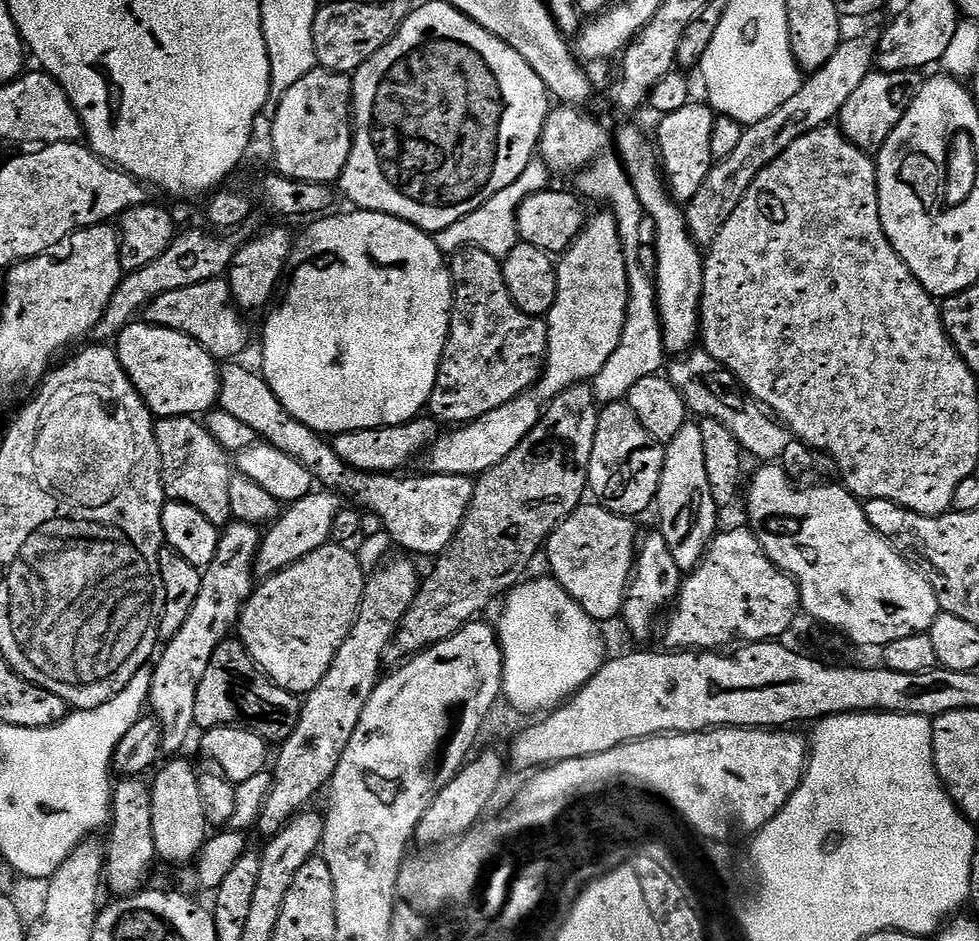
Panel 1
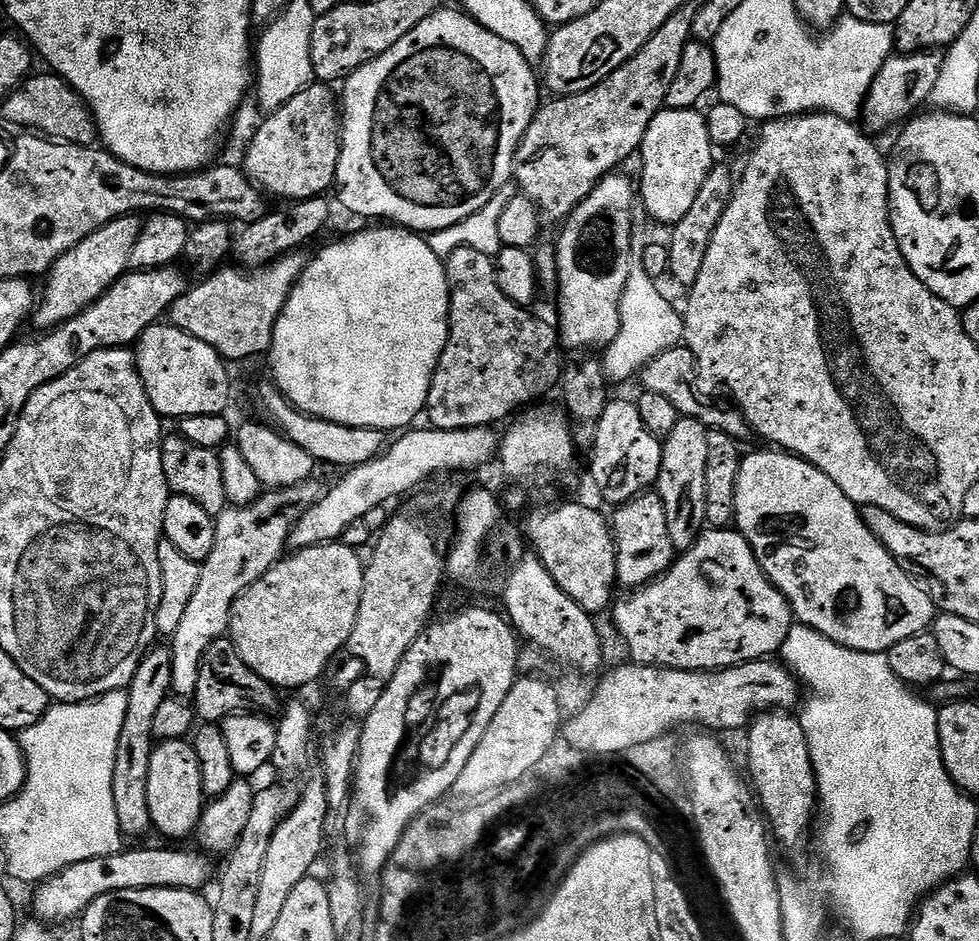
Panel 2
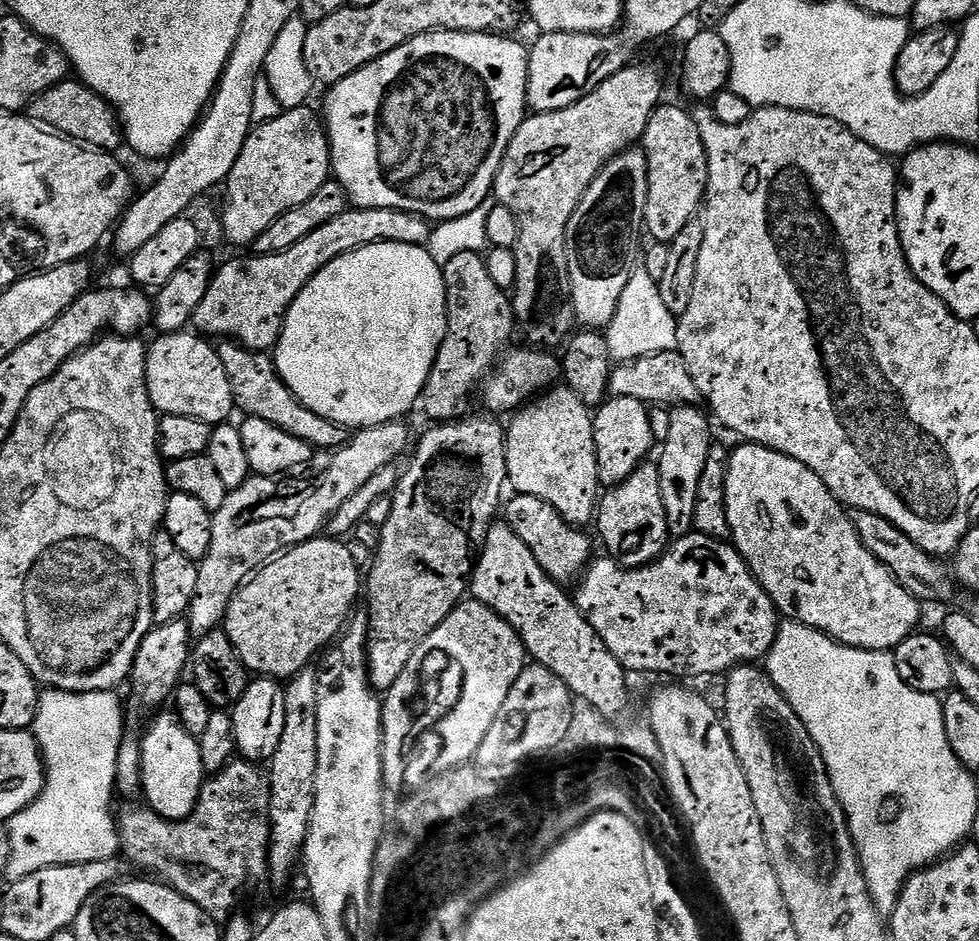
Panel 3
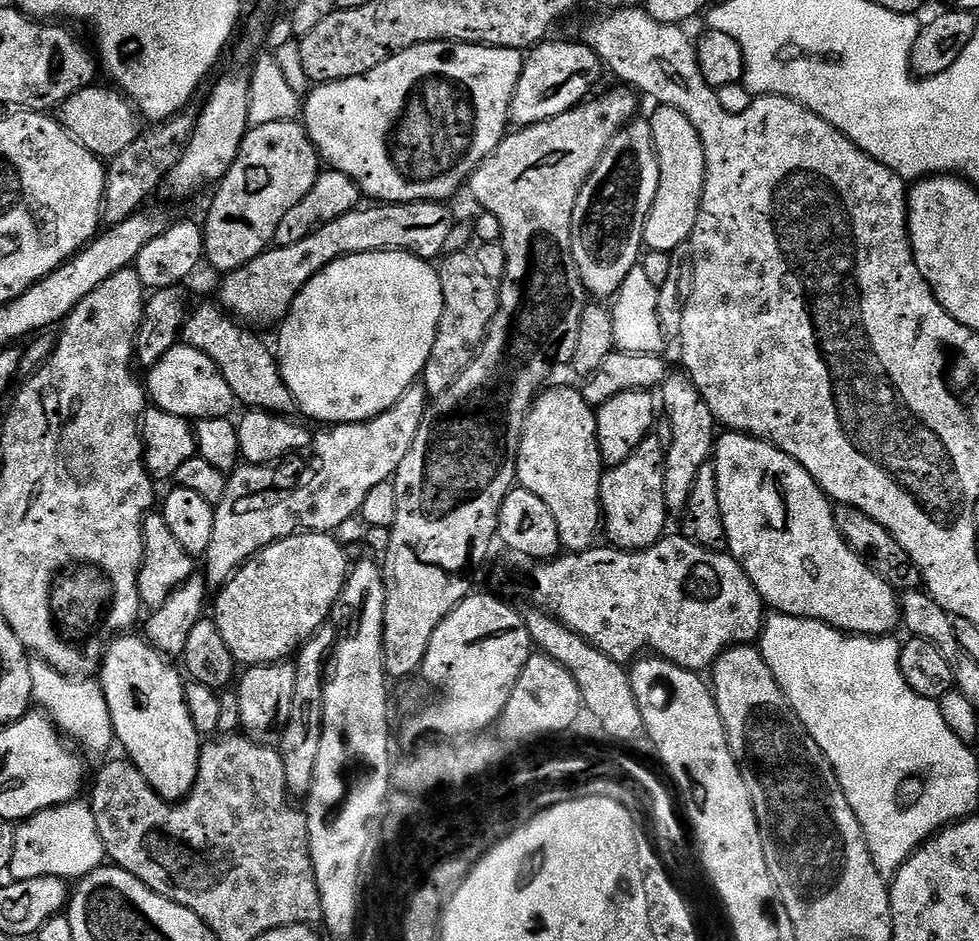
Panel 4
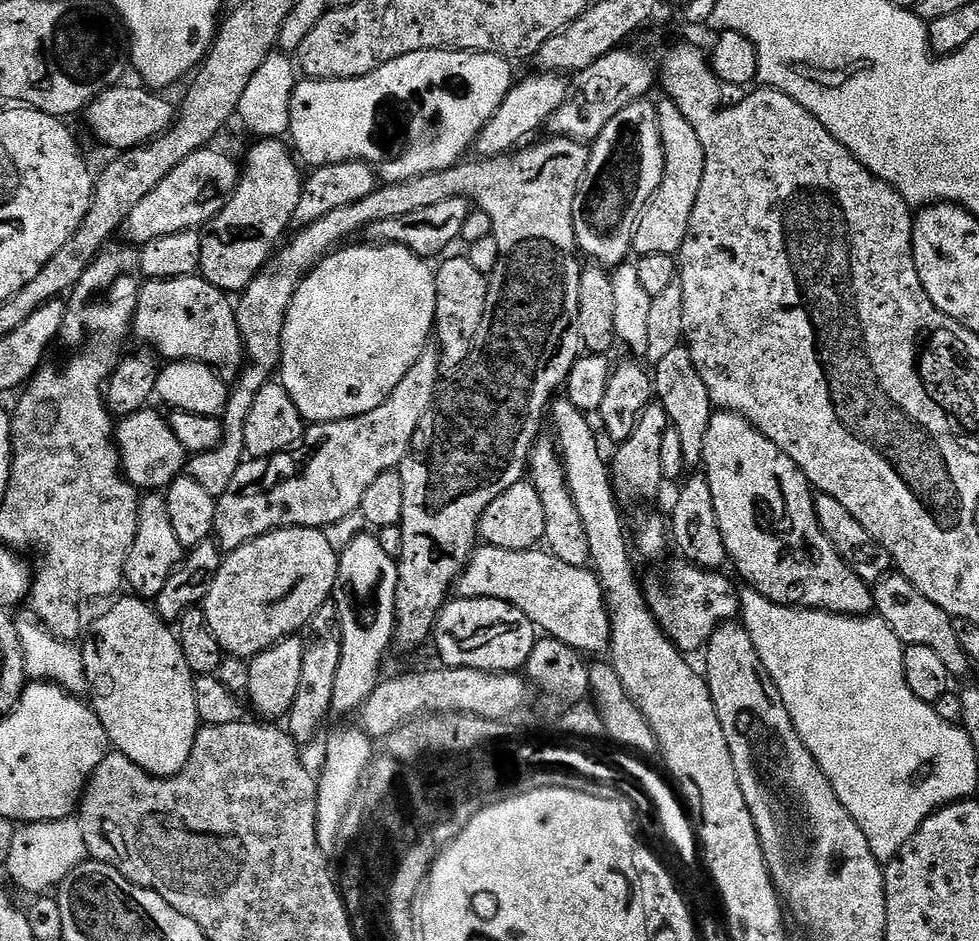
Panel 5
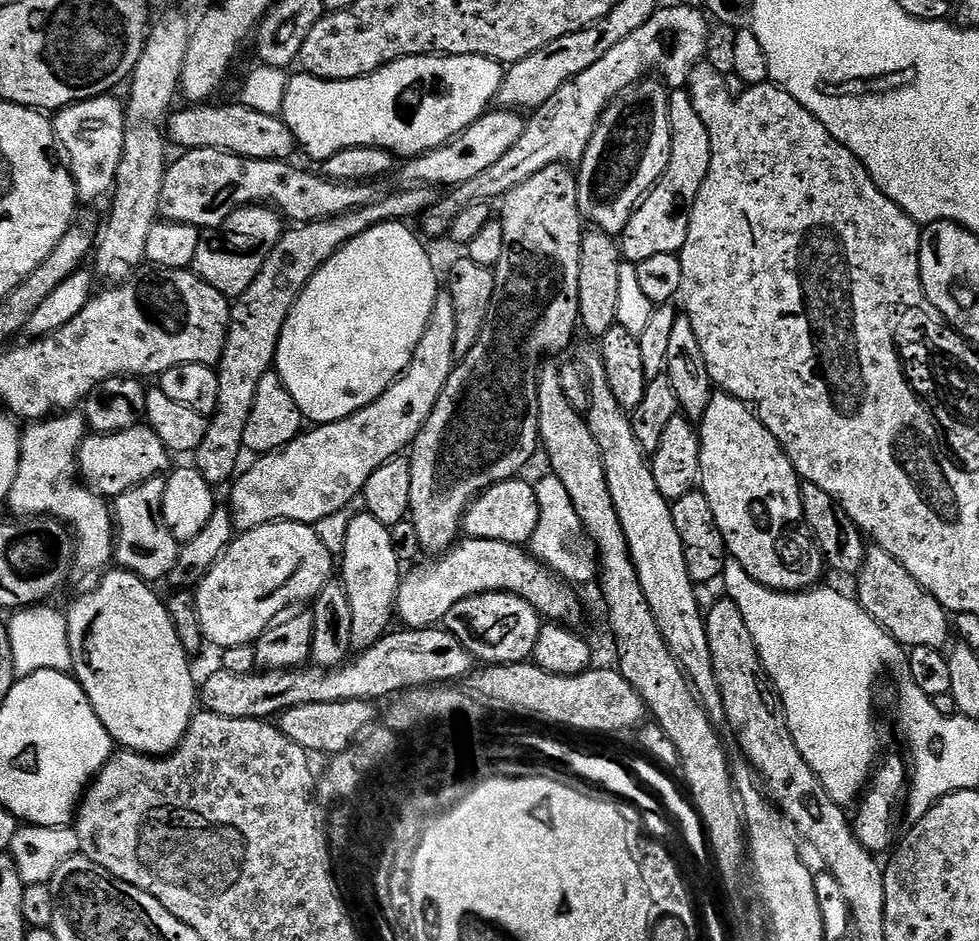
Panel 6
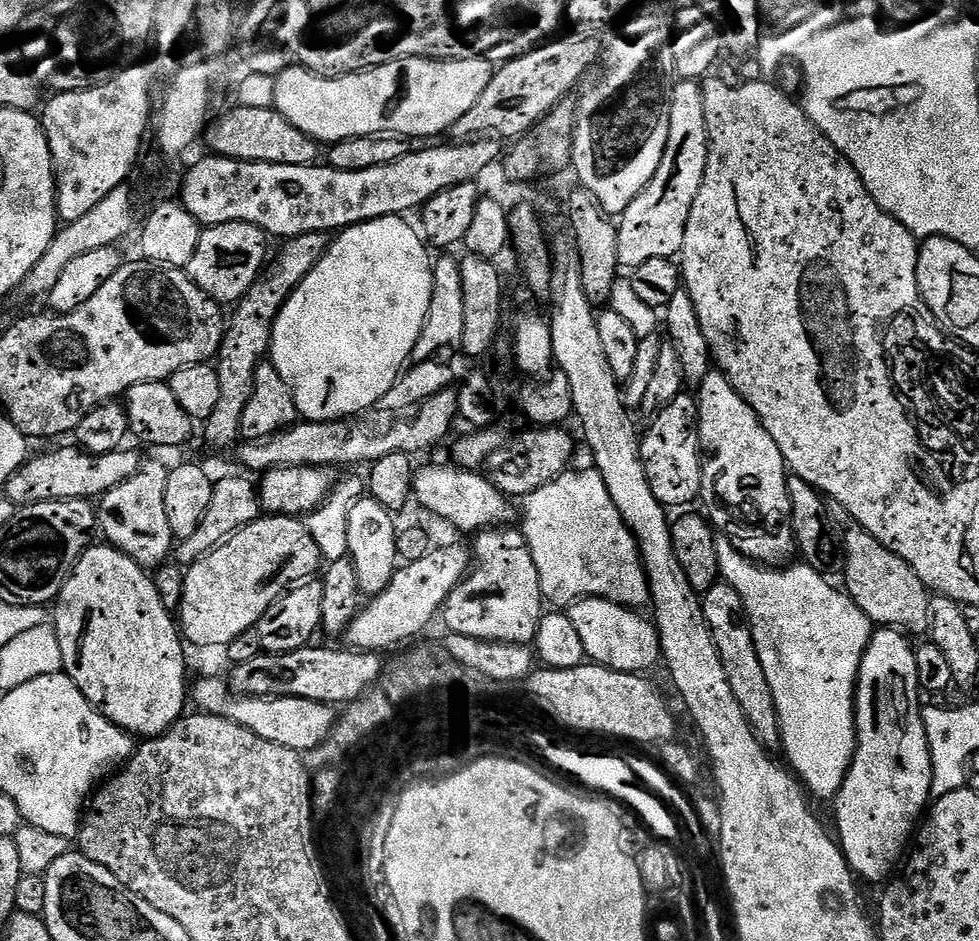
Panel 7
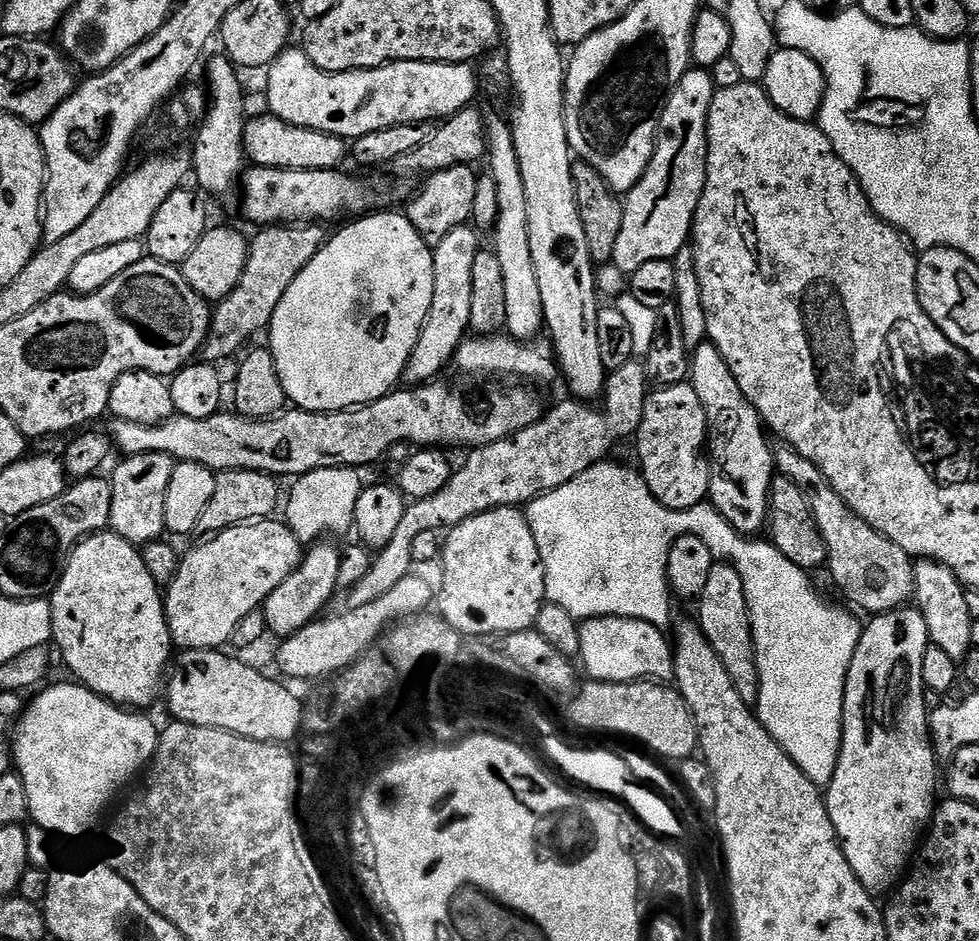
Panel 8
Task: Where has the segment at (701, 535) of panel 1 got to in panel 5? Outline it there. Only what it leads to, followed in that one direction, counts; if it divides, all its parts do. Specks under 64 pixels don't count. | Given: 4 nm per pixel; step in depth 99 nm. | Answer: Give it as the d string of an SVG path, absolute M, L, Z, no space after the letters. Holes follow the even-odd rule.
M686 346L670 350L670 354L655 361L654 396L666 410L671 428L678 430L685 465L699 465L704 459L706 430L710 426L714 405L706 390L706 382L702 382L702 374L698 374L698 366L694 366L694 358L690 358L690 350Z

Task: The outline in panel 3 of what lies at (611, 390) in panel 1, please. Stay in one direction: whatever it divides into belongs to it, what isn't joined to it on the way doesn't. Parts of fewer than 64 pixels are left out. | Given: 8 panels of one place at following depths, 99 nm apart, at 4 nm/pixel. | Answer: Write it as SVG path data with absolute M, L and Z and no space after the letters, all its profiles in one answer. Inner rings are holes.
M637 266L630 282L626 282L626 290L622 290L622 298L618 298L618 310L606 329L613 361L637 360L655 352L675 352L678 342L677 319L662 303L658 281L650 278L643 266Z

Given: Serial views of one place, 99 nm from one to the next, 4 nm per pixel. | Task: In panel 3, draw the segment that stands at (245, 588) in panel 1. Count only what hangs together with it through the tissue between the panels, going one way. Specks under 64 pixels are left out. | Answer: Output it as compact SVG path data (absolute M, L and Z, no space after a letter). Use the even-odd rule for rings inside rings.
M393 422L359 429L342 447L317 451L314 456L316 481L293 508L284 508L284 492L276 488L277 481L270 476L253 474L242 486L231 489L226 502L212 513L210 550L206 550L203 560L199 561L198 590L194 590L192 605L186 613L193 637L202 637L221 627L234 594L253 574L281 552L317 539L342 502L374 478L378 470L389 467L407 444L407 426L404 422Z

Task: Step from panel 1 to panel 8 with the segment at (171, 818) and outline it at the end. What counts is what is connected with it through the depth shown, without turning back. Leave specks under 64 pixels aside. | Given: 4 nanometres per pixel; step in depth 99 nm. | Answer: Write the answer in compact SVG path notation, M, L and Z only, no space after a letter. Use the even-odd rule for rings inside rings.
M111 530L85 537L68 557L50 601L53 612L52 640L64 651L64 664L76 675L73 677L79 683L111 704L129 710L144 710L147 704L155 702L156 691L159 688L161 691L162 677L173 659L174 645L164 617L161 585L156 584L150 570L146 570L146 562L137 545Z

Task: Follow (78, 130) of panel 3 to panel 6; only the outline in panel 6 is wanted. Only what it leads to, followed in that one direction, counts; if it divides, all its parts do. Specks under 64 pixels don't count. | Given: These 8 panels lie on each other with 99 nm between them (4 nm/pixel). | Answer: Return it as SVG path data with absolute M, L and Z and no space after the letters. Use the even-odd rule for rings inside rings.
M205 102L199 106L184 106L184 109L173 111L166 121L166 136L173 145L180 147L180 150L190 148L217 148L223 152L229 152L242 158L251 160L283 160L289 159L292 151L297 151L298 145L290 126L284 124L279 115L258 113L257 110L248 109L244 103L220 104L215 108L215 103Z

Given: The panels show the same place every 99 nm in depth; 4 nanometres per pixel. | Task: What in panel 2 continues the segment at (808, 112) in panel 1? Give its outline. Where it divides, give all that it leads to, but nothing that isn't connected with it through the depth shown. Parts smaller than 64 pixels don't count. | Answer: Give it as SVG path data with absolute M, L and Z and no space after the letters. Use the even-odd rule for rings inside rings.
M713 166L706 182L702 182L702 190L698 190L694 207L686 213L682 222L671 225L672 240L668 244L668 270L671 279L676 279L684 287L691 289L692 284L702 271L702 261L706 259L706 250L710 250L710 238L714 238L714 230L718 230L718 222L722 222L722 214L726 214L726 206L730 206L734 191L734 176L728 168Z

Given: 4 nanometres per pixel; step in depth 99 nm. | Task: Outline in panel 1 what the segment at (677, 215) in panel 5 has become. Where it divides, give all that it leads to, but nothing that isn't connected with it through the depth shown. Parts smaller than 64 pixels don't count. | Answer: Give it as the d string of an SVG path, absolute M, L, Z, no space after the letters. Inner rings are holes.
M689 102L680 110L665 115L660 120L660 129L654 132L654 140L658 145L658 155L666 183L675 199L687 202L698 194L702 182L706 182L706 174L713 166L714 157L710 154L710 130L714 130L716 116L707 103Z

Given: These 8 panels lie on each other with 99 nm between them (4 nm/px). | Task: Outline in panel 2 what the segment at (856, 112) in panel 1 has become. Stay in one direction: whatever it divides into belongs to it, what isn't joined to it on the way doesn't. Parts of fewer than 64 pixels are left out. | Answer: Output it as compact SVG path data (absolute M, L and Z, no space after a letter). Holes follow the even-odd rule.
M936 50L906 52L889 56L888 61L882 66L882 70L878 70L868 91L868 97L864 99L862 105L863 127L869 133L877 134L876 132L884 132L887 128L894 127L893 129L895 129L901 122L917 115L931 101L932 91L934 86L938 86L938 74L942 74L943 65L943 55Z

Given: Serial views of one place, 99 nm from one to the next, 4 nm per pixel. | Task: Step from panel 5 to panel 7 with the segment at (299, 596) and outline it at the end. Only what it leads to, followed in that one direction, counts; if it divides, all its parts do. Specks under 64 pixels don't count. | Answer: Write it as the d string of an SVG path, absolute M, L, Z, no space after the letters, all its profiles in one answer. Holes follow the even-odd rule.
M261 515L185 571L184 594L178 609L183 639L200 648L223 649L242 633L253 631L274 601L289 588L311 581L321 568L318 542L310 538L303 519Z

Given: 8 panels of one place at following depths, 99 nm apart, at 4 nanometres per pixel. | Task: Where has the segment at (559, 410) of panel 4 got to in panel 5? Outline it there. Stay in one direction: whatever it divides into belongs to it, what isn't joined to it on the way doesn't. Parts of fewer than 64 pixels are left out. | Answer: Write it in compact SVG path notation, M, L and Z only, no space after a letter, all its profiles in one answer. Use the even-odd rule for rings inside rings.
M537 441L532 449L529 469L532 483L542 502L543 513L546 514L544 542L547 549L552 556L569 563L570 566L587 567L591 563L589 538L580 513L578 513L578 506L574 504L573 496L570 494L563 461L553 441Z

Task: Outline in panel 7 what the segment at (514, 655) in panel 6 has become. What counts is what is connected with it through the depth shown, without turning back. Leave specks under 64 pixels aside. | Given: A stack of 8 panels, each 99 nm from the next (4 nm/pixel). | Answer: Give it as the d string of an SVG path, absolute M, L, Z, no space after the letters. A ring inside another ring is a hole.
M497 526L481 531L475 537L474 552L479 563L453 590L442 609L442 620L444 616L449 633L491 640L494 644L531 645L535 641L546 601L540 593L538 566L534 566L523 531L516 529L515 532L514 529L512 526Z

